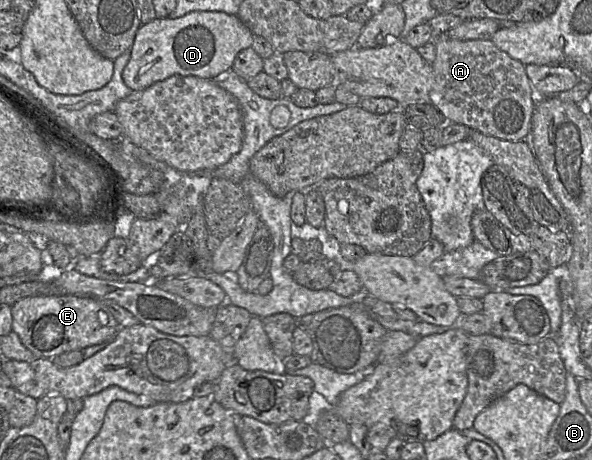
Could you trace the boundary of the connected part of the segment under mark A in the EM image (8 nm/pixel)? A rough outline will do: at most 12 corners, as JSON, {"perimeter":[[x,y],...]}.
{"perimeter":[[436,34],[428,101],[519,142],[537,95],[491,40]]}

